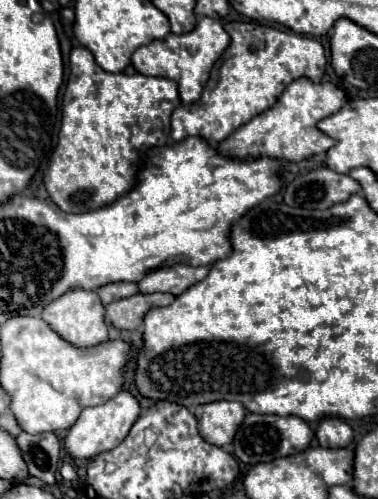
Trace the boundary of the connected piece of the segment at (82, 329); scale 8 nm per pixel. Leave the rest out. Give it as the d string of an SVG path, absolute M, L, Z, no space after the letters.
M72 289L64 293L62 297L46 305L42 319L50 325L52 331L56 331L64 341L74 347L94 347L108 341L108 327L104 325L104 307L94 291Z

